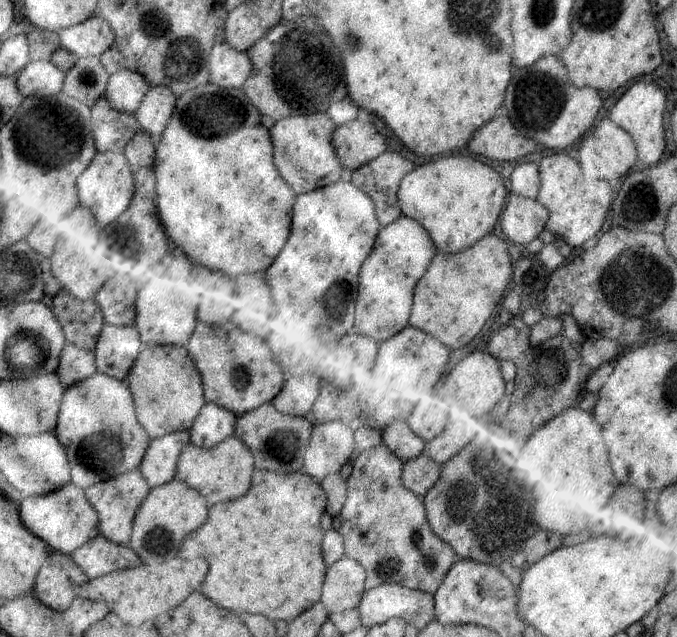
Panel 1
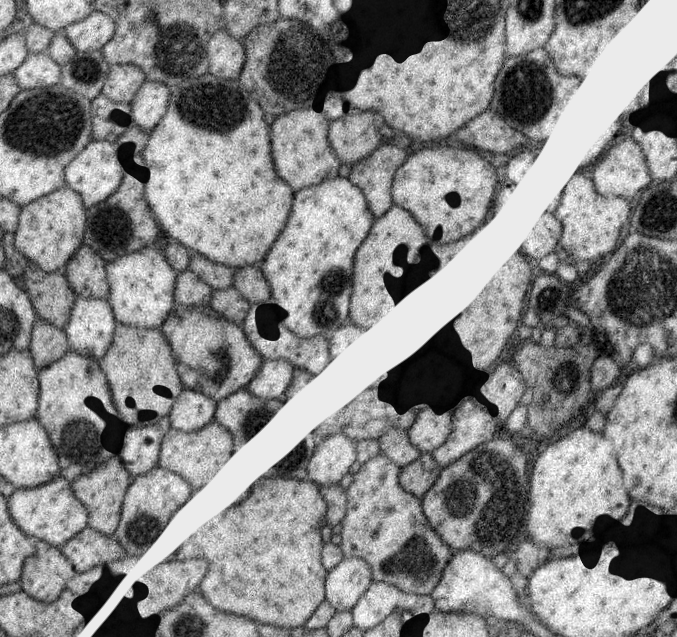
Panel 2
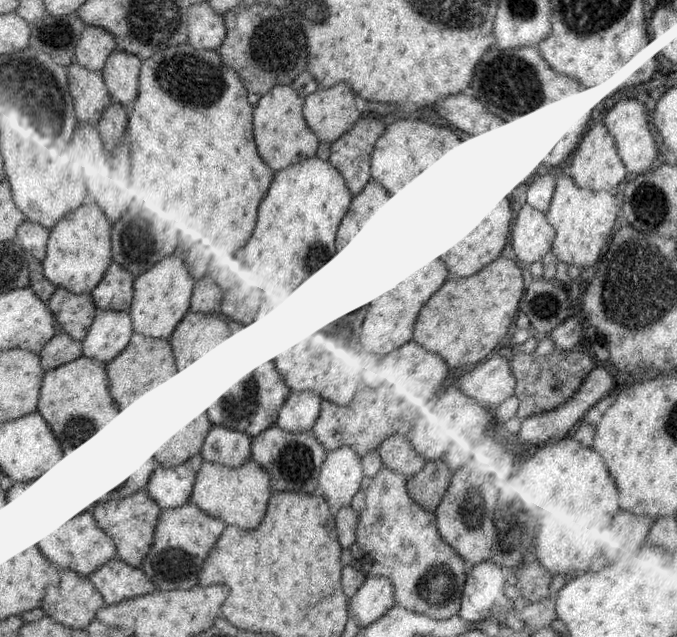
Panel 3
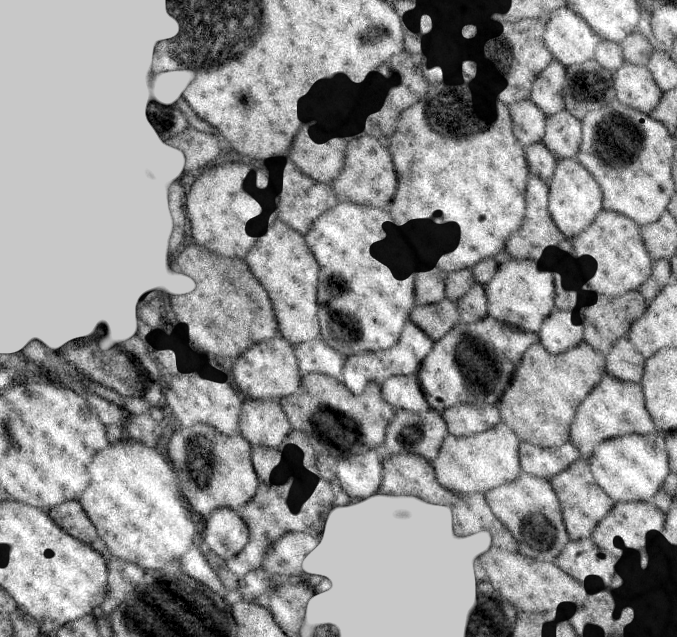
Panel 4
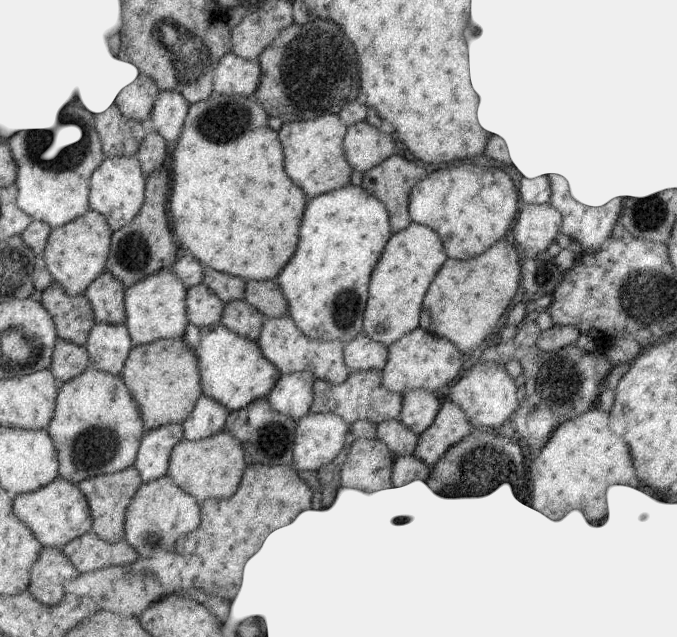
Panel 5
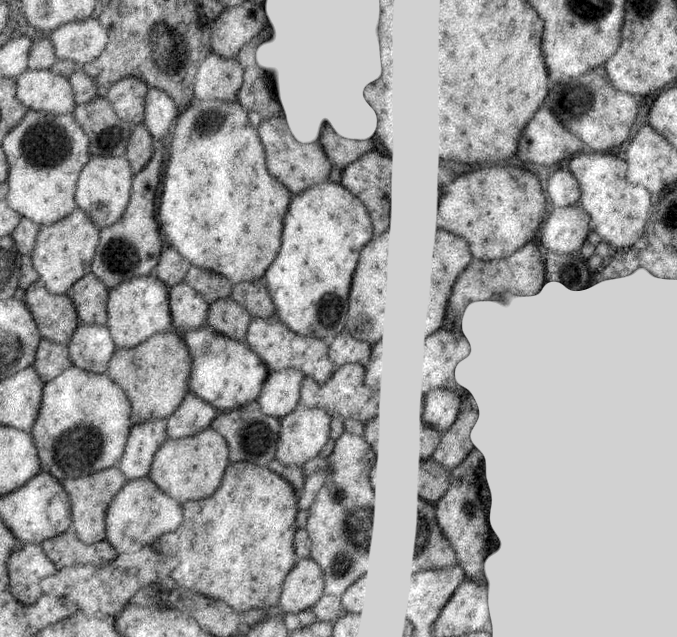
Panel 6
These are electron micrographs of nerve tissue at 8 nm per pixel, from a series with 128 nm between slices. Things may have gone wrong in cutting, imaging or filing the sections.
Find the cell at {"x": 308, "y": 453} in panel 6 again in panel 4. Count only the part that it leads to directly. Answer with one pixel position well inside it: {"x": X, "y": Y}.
{"x": 360, "y": 476}

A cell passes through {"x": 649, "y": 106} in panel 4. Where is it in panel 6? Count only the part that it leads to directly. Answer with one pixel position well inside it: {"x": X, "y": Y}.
{"x": 41, "y": 90}

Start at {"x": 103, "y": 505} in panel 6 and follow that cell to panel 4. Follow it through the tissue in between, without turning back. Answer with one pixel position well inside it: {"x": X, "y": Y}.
{"x": 583, "y": 503}

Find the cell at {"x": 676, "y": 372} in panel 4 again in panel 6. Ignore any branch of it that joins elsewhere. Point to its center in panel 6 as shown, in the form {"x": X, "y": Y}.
{"x": 14, "y": 403}

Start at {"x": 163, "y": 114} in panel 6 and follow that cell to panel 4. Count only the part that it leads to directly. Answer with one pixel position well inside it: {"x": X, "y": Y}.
{"x": 528, "y": 121}

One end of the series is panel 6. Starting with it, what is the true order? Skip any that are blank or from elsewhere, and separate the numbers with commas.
6, 5, 1, 2, 3, 4

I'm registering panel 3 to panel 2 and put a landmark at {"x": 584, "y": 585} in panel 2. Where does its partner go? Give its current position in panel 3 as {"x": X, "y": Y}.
{"x": 598, "y": 601}

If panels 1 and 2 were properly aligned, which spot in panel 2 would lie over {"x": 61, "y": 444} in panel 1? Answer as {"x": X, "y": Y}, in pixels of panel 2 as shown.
{"x": 46, "y": 433}

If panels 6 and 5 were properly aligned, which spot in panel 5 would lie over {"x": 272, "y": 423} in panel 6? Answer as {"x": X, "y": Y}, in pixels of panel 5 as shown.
{"x": 289, "y": 424}

